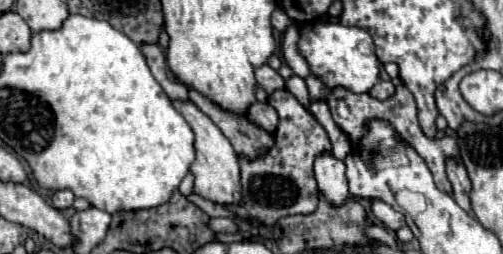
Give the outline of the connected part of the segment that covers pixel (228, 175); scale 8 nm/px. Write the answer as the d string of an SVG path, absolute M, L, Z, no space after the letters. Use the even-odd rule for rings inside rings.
M173 101L177 111L185 117L185 121L191 125L195 133L195 151L197 157L191 165L191 171L195 175L195 193L201 195L203 199L209 199L219 205L235 205L243 203L241 201L241 187L239 187L239 159L229 143L229 139L219 131L219 127L205 115L201 113L195 103L191 101Z

